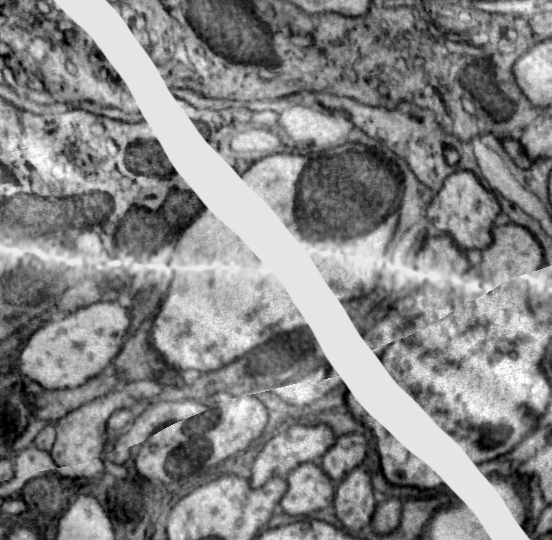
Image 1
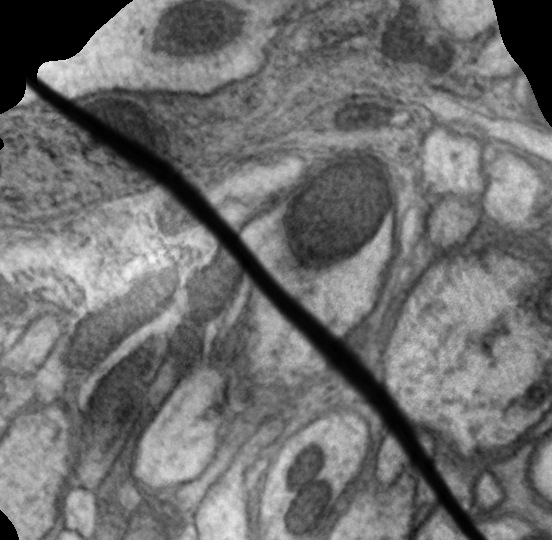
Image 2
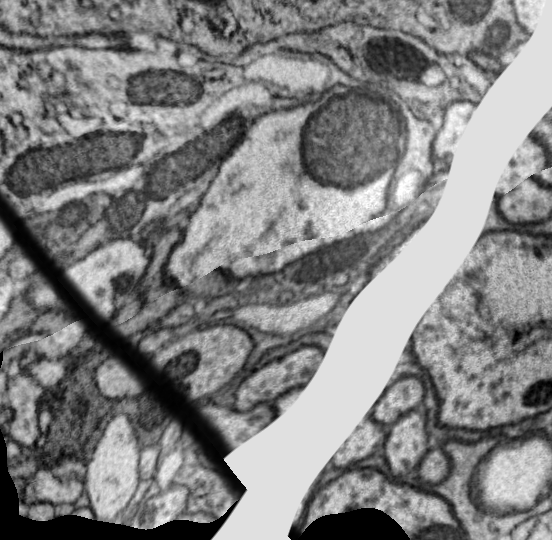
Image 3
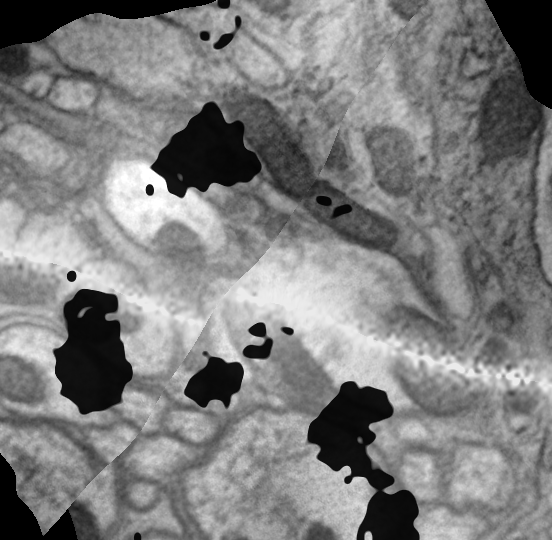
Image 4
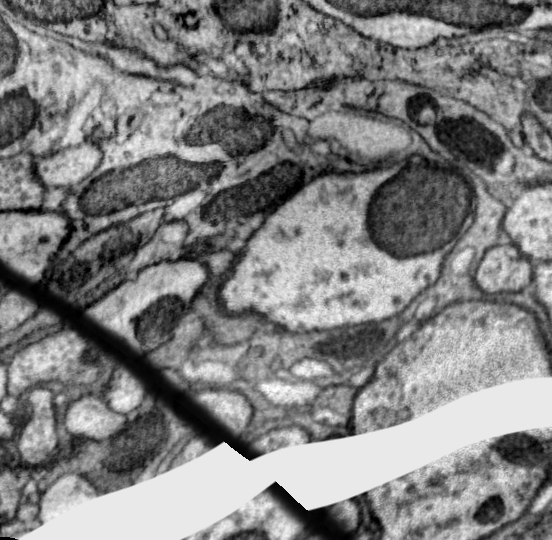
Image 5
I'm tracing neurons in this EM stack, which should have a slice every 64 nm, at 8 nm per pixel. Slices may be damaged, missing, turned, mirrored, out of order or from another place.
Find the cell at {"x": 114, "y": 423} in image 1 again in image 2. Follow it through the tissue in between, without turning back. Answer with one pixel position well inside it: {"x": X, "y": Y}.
{"x": 259, "y": 468}

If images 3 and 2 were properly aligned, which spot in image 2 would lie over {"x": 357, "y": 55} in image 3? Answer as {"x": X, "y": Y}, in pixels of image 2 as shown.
{"x": 324, "y": 127}

